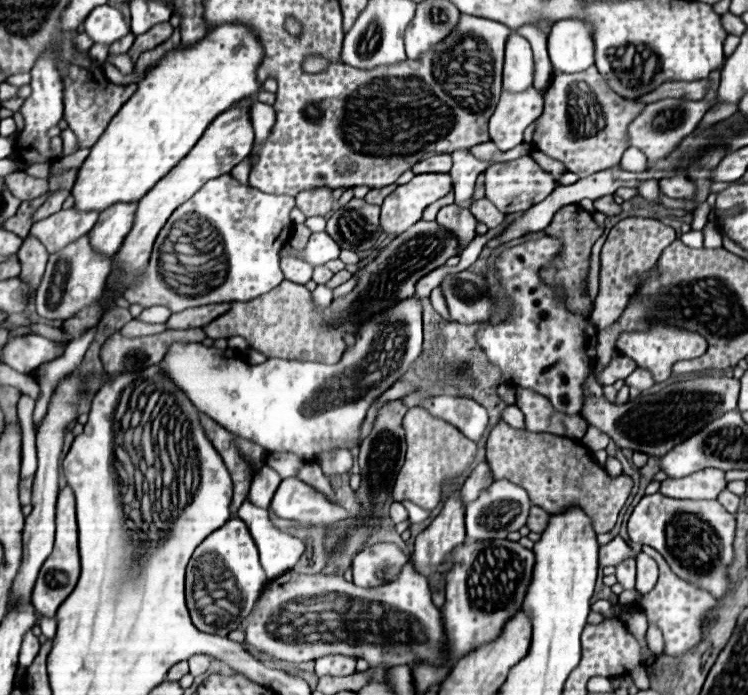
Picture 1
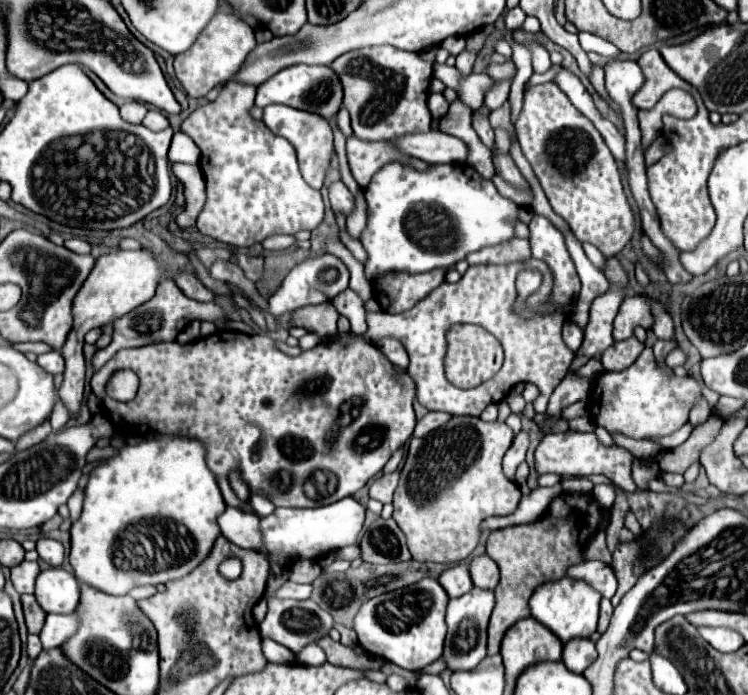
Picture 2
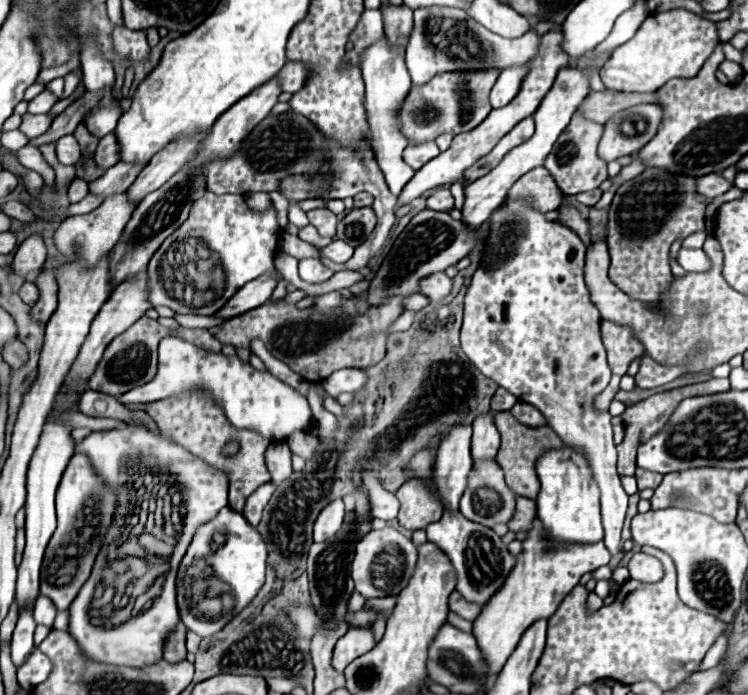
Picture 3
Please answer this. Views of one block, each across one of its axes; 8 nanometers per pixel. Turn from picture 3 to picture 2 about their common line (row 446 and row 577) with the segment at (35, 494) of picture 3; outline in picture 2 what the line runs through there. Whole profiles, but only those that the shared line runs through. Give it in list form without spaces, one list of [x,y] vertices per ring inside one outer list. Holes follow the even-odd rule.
[[[48,568],[38,574],[36,602],[44,612],[72,614],[80,600],[80,590],[74,574],[62,568]]]

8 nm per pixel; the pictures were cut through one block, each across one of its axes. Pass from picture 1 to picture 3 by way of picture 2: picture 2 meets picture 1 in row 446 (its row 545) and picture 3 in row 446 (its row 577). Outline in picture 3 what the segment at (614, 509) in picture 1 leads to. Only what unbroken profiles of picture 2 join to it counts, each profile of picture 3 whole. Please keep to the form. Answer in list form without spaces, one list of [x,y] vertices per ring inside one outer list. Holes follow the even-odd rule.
[[[494,412],[494,424],[496,424],[496,428],[498,428],[500,436],[502,436],[502,444],[500,444],[496,462],[506,474],[506,484],[518,496],[534,500],[538,496],[538,492],[540,492],[540,482],[538,482],[536,470],[534,470],[534,464],[542,456],[542,452],[562,448],[562,440],[558,438],[558,434],[550,426],[522,428],[522,424],[518,424],[518,420],[514,420],[514,416],[510,416],[510,412]]]

